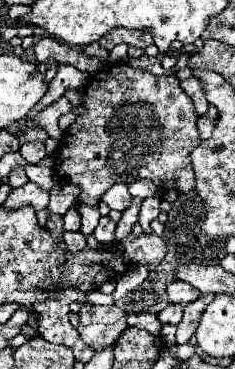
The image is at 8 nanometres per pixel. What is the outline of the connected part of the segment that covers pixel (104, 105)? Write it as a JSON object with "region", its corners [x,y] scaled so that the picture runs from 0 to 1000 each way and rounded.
{"region":[[[502,173],[502,179],[460,179],[451,192],[434,192],[391,206],[374,233],[366,233],[366,249],[349,260],[349,287],[366,293],[366,309],[332,314],[323,331],[306,336],[306,347],[289,347],[255,379],[255,401],[247,401],[247,417],[238,417],[238,466],[255,482],[306,493],[306,499],[332,499],[349,509],[349,526],[332,531],[332,553],[374,553],[374,558],[400,558],[426,547],[434,526],[494,493],[528,493],[528,499],[562,499],[570,488],[587,482],[621,482],[621,488],[647,488],[689,520],[706,515],[757,515],[757,520],[809,520],[826,515],[826,461],[817,461],[817,439],[809,439],[809,412],[851,390],[851,369],[843,369],[843,352],[834,352],[834,325],[843,325],[843,309],[826,298],[826,282],[817,282],[817,266],[774,249],[766,238],[766,217],[740,206],[740,201],[698,201],[698,206],[655,206],[621,190],[579,190],[545,173]]]}

